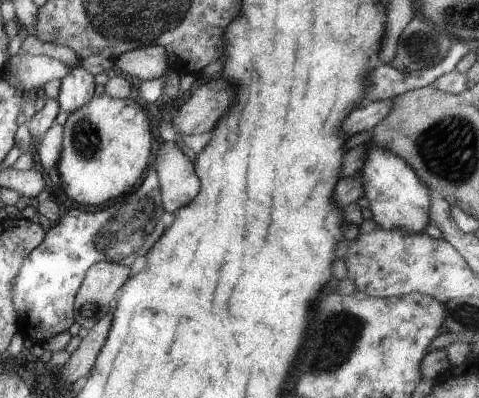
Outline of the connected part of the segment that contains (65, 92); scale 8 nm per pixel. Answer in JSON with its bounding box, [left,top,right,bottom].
[57,65,94,113]

